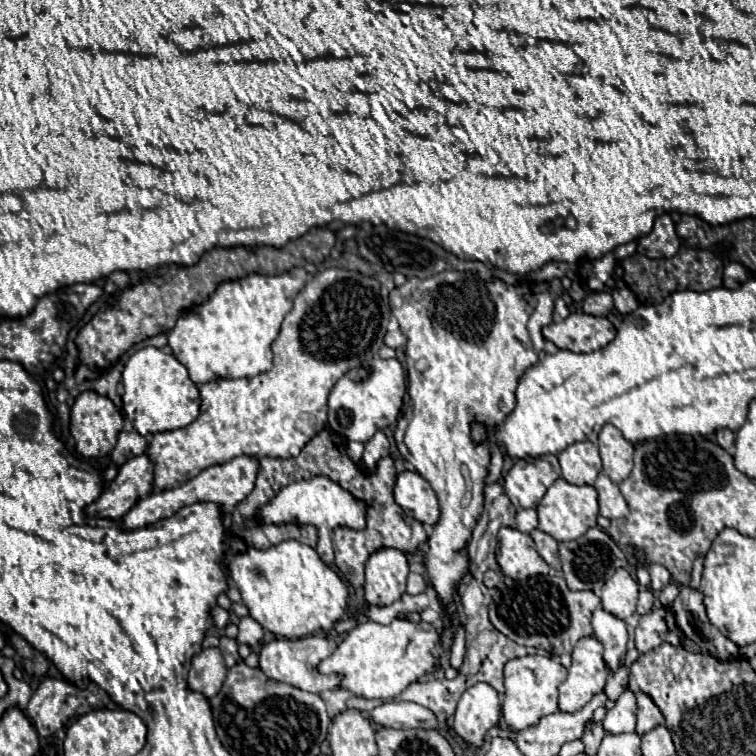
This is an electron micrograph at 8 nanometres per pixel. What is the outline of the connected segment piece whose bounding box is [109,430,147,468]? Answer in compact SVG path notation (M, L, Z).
M131 430L131 432L119 432L119 436L117 436L117 444L115 444L115 448L111 450L111 464L113 466L123 466L131 456L139 456L139 454L143 454L147 450L147 442L145 442L145 438L139 434L139 432L135 432L135 430Z

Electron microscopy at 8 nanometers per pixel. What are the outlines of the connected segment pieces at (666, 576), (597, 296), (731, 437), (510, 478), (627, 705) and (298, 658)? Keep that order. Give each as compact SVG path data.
M651 564L649 566L649 574L651 574L651 584L649 588L653 592L661 592L669 582L671 582L671 574L667 572L667 568L659 566L659 564Z
M591 292L583 300L583 312L591 316L607 316L613 310L613 298L609 292Z
M721 428L715 432L715 438L717 438L717 444L727 450L729 454L735 452L735 432L729 430L729 428Z
M545 454L529 462L517 462L505 476L505 494L519 508L535 508L547 488L559 478L557 456Z
M625 690L621 698L615 702L615 708L607 710L607 716L603 720L603 730L607 734L623 734L623 732L635 732L635 696L631 690Z
M307 636L307 638L297 638L297 640L287 640L287 638L275 638L267 644L263 644L259 652L259 668L273 680L291 684L295 688L307 690L307 692L323 692L323 690L333 690L339 688L339 676L321 676L315 672L317 664L327 658L333 652L333 646L319 636Z

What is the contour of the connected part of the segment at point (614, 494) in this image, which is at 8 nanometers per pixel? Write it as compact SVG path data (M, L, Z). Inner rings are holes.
M603 472L597 476L593 488L599 494L599 514L605 518L623 518L627 516L627 502L623 500L619 486L611 482Z

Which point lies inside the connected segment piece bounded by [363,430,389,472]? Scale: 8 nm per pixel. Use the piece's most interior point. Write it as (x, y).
(375, 450)

